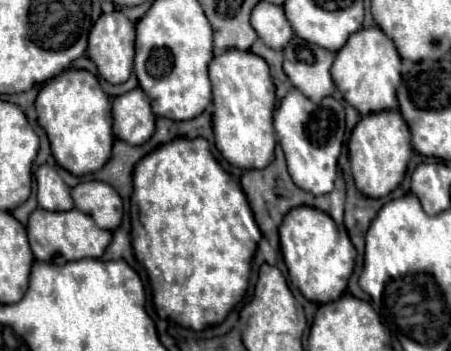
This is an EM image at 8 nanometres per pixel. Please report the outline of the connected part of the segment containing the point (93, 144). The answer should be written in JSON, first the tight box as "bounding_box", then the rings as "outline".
{"bounding_box":[35,68,115,176],"outline":[[[75,68],[65,70],[65,74],[59,74],[53,82],[47,82],[39,90],[35,108],[37,122],[45,128],[51,142],[51,152],[61,168],[75,176],[83,176],[101,170],[111,160],[111,148],[115,142],[111,132],[111,100],[91,72]]]}

